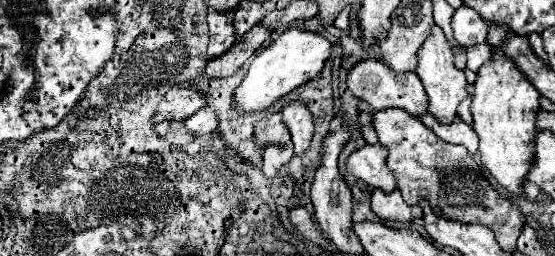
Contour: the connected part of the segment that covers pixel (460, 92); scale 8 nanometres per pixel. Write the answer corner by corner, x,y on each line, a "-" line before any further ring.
438,25
432,27
432,33
428,35
428,41
422,45
420,53
418,53
418,69
416,75
420,77
428,97
430,97
430,105
428,105
428,113
432,113
434,117
438,117
442,123
450,123
456,117
456,107
458,103
468,95
466,91
466,77
462,71
458,71
452,65
452,51
450,45
442,33
442,29

